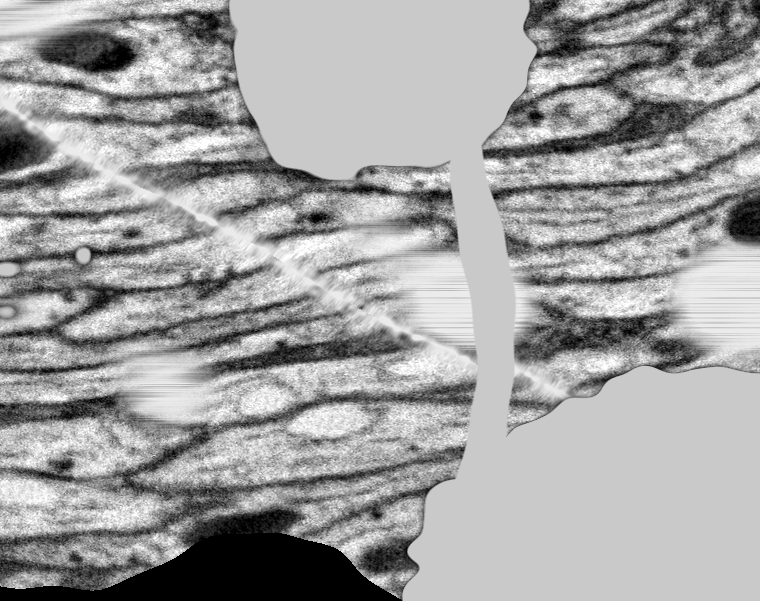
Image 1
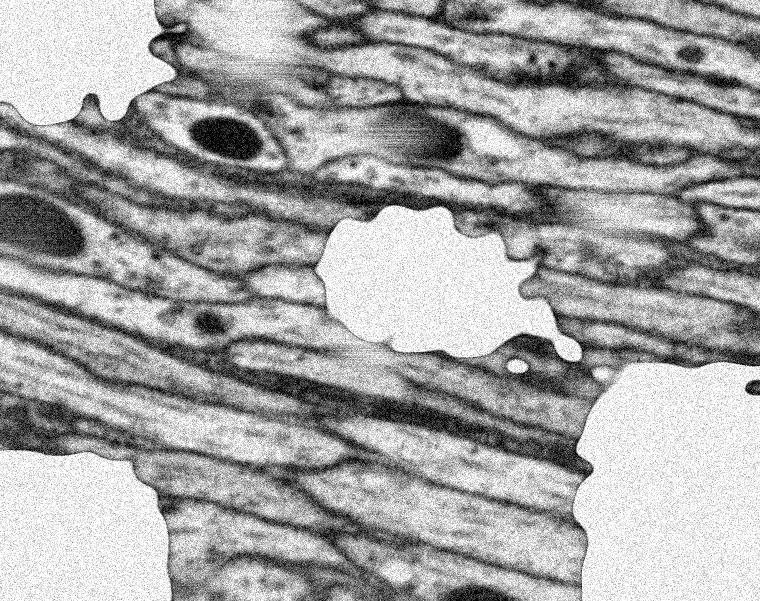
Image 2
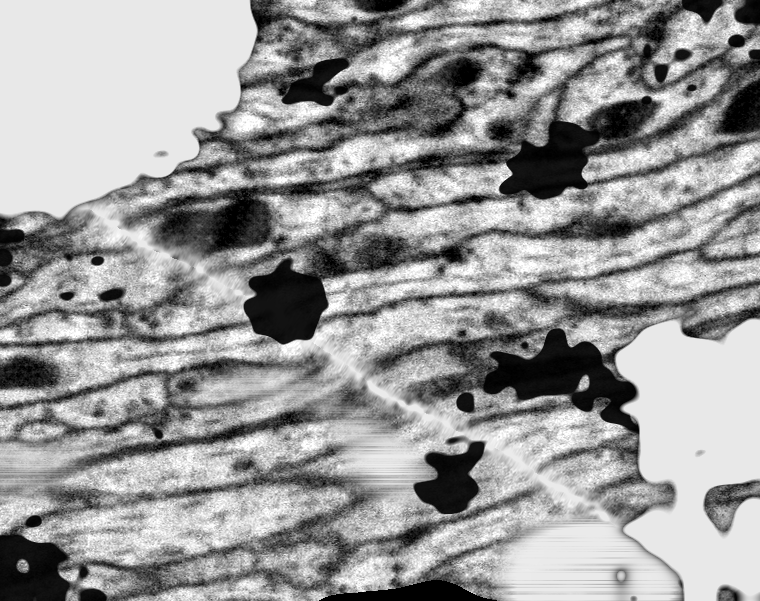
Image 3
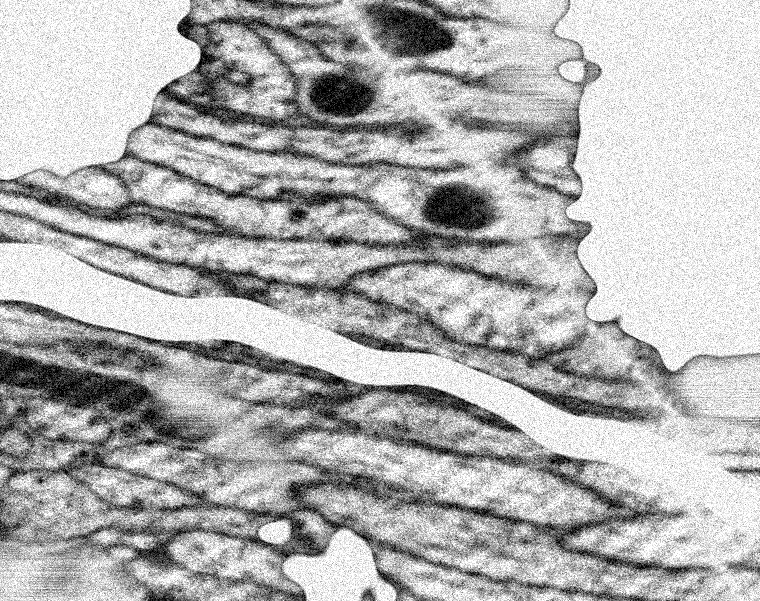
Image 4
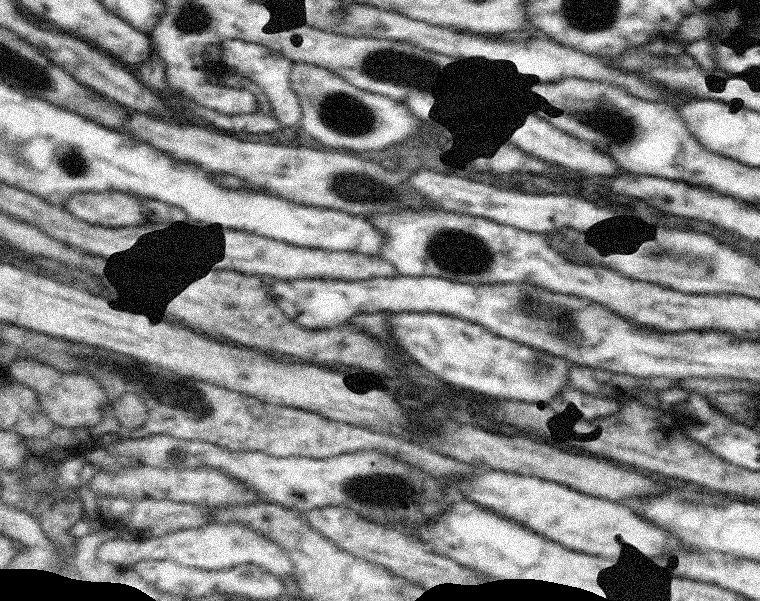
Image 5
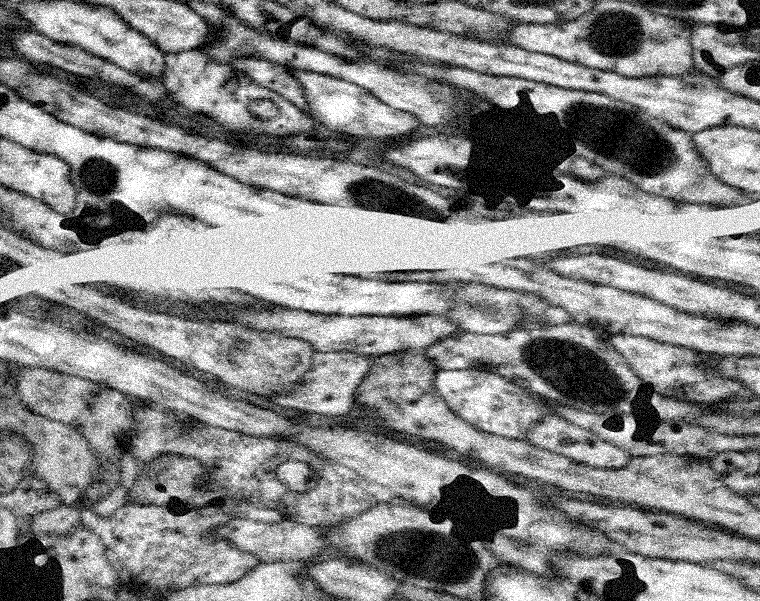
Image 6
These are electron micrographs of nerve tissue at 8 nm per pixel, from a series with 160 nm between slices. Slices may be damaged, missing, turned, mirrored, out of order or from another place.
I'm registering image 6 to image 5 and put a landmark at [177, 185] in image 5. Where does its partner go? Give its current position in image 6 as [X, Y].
[201, 196]

